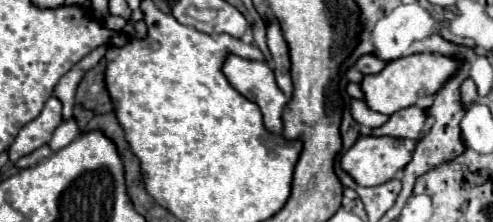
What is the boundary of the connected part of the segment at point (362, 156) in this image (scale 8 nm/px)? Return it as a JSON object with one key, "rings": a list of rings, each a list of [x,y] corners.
{"rings":[[[362,135],[354,147],[344,153],[340,165],[358,185],[376,187],[390,181],[396,171],[410,163],[410,159],[412,149],[408,149],[404,139]]]}

